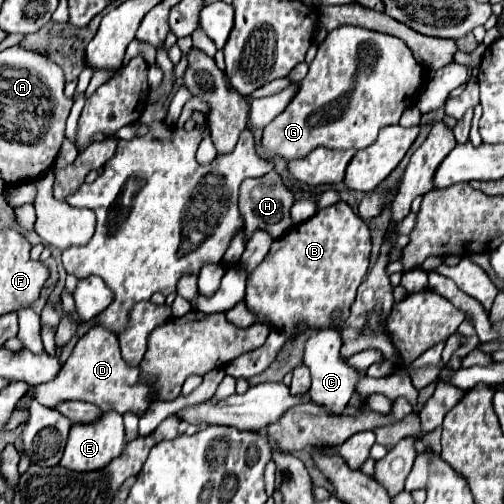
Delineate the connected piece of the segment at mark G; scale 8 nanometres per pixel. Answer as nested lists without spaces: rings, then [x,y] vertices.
[[[342,26],[333,29],[319,45],[307,77],[301,81],[301,91],[263,131],[263,149],[281,155],[285,161],[301,159],[317,147],[329,149],[363,149],[375,143],[377,133],[385,125],[397,125],[401,113],[413,105],[425,81],[423,67],[415,61],[409,47],[391,35],[369,31],[363,27]]]

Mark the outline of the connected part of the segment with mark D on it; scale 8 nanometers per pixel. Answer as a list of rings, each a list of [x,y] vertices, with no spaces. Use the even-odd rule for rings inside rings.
[[[97,325],[77,341],[61,373],[53,381],[33,387],[33,399],[37,399],[41,405],[49,409],[55,409],[63,401],[85,401],[85,403],[97,405],[101,411],[113,409],[123,415],[133,413],[141,417],[149,409],[149,405],[155,401],[153,383],[155,379],[151,381],[143,377],[139,367],[131,367],[121,359],[117,335]]]

